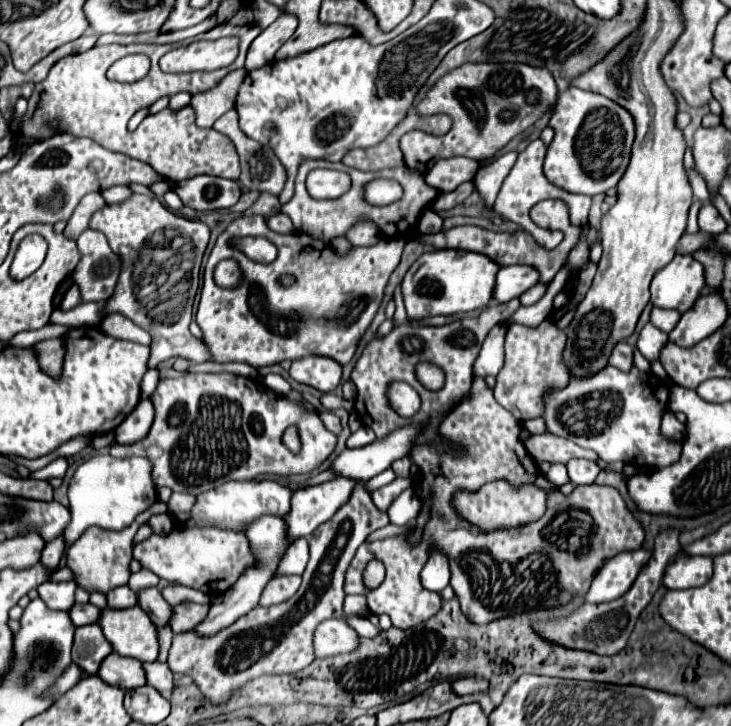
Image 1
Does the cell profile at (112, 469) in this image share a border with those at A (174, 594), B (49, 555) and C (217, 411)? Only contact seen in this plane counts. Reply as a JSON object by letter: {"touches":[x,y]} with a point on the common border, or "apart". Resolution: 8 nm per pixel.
{"A":"apart","B":{"touches":[64,539]},"C":{"touches":[137,456]}}

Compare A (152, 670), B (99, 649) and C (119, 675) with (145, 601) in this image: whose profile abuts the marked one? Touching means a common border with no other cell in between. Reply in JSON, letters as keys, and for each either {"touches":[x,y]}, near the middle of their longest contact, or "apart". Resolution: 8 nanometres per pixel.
{"A":"apart","B":"apart","C":"apart"}

